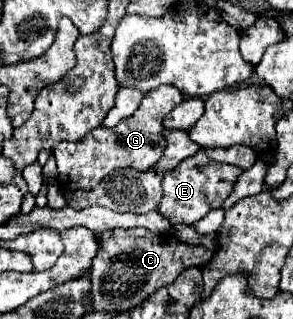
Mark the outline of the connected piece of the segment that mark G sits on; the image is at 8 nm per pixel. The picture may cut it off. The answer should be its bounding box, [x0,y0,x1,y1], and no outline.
[55,85,183,189]

